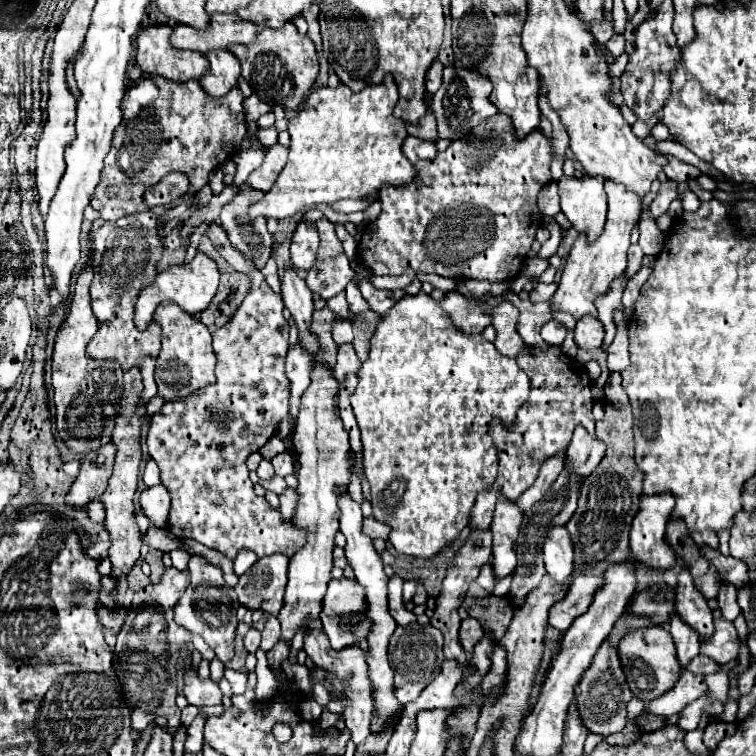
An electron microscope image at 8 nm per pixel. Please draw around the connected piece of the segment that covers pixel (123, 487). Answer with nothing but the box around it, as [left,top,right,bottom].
[101,392,145,578]

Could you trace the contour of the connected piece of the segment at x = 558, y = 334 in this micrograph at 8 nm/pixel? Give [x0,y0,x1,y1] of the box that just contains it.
[541,320,565,346]

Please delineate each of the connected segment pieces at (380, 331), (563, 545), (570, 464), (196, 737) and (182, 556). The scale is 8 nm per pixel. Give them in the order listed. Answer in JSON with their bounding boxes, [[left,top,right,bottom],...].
[[351,292,529,560],[543,526,573,584],[563,426,605,480],[185,716,205,752],[171,548,189,570]]

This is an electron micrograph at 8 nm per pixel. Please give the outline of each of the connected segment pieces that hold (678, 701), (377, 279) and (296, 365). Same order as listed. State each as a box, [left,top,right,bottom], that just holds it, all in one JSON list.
[[643,672,707,718],[371,270,415,290],[287,344,313,434]]

